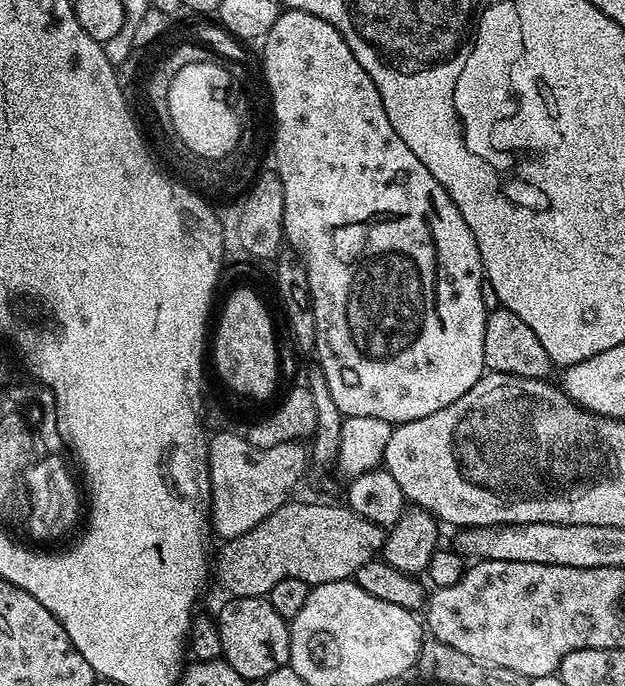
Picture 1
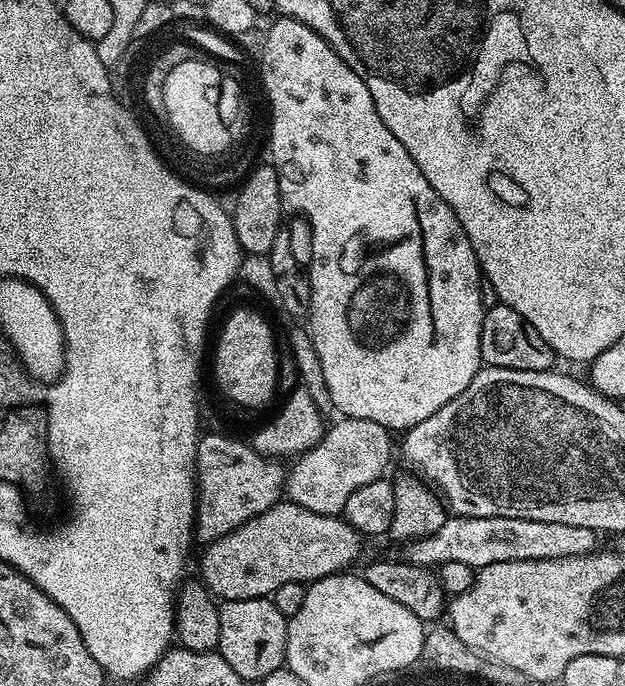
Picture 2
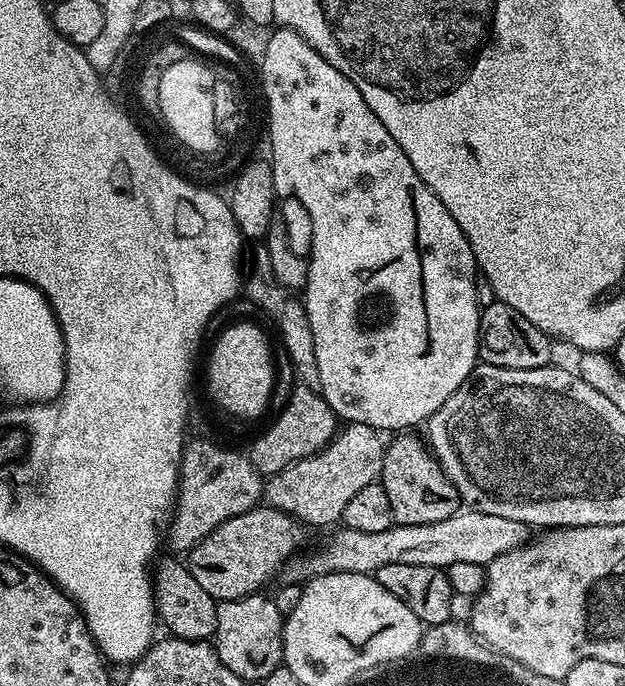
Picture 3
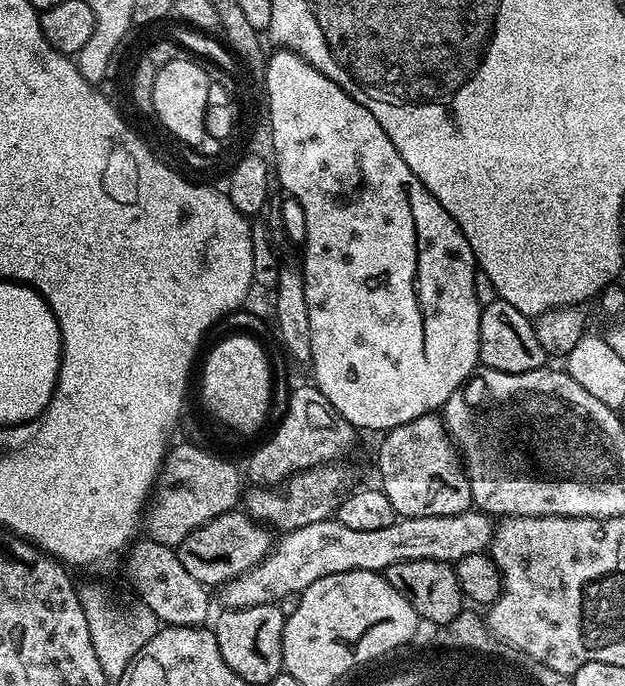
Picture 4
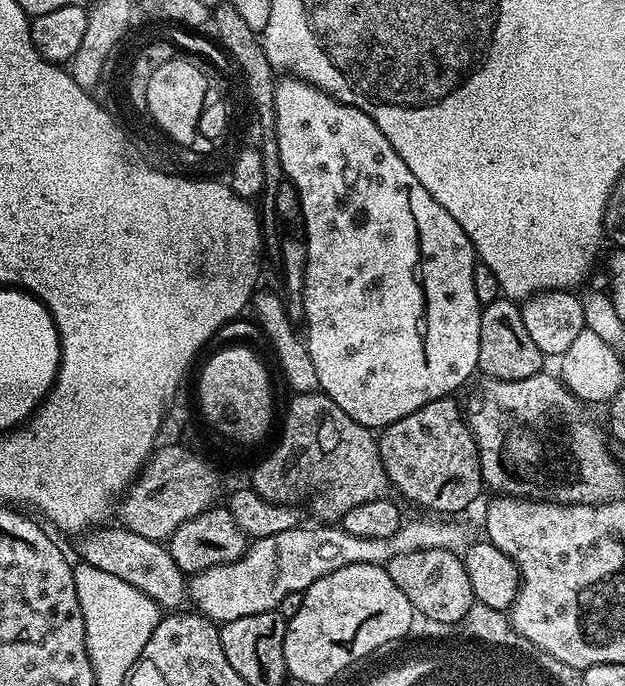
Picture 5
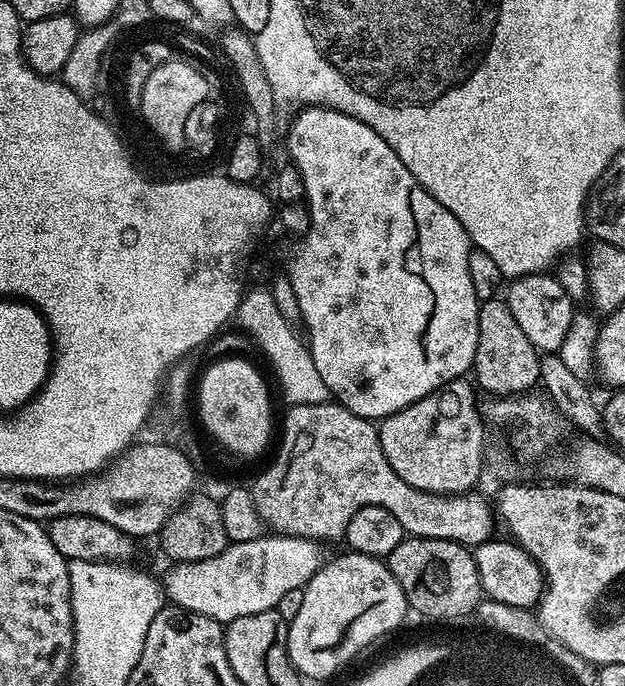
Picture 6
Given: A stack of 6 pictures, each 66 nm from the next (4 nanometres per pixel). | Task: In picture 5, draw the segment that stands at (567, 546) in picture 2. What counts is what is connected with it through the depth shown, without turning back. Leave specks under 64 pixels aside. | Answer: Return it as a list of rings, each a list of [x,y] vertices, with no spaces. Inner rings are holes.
[[[424,518],[428,520],[412,520],[401,523],[398,534],[390,538],[354,538],[343,526],[320,526],[324,528],[307,528],[301,526],[282,530],[282,534],[252,540],[250,547],[244,555],[234,562],[222,566],[210,566],[210,570],[202,570],[195,573],[187,581],[187,595],[191,603],[196,604],[203,615],[213,622],[223,622],[234,618],[246,618],[246,614],[262,614],[276,610],[282,598],[294,591],[304,592],[318,578],[330,574],[334,570],[342,570],[342,566],[354,566],[355,564],[387,565],[390,558],[398,554],[414,554],[414,550],[450,550],[459,553],[468,547],[470,537],[468,532],[460,524],[451,524],[448,518]]]

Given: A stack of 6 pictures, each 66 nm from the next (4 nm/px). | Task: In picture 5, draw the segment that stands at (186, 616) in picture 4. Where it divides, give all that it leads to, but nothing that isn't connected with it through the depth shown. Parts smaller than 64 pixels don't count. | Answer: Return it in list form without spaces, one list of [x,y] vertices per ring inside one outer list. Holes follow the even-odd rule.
[[[101,526],[91,529],[79,537],[80,545],[76,552],[79,559],[98,570],[106,570],[106,574],[114,574],[114,578],[122,578],[122,582],[130,582],[130,586],[142,590],[164,610],[176,610],[187,601],[187,577],[181,570],[167,547],[161,542],[134,534],[123,526]]]

